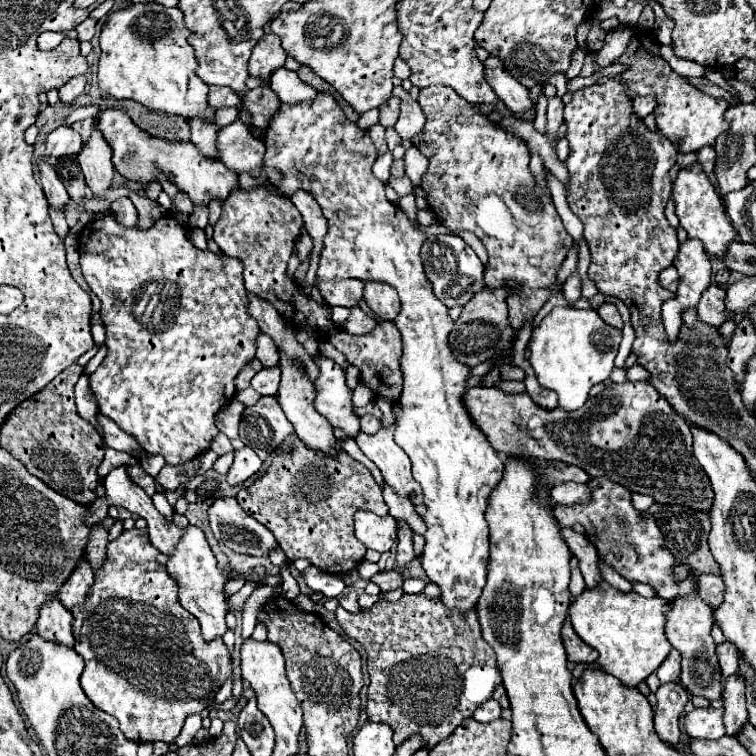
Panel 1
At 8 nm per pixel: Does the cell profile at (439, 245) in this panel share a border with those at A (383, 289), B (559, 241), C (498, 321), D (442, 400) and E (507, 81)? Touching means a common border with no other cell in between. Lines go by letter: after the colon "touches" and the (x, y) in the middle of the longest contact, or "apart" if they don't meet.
A: apart
B: touches (483, 275)
C: touches (472, 296)
D: touches (426, 277)
E: apart

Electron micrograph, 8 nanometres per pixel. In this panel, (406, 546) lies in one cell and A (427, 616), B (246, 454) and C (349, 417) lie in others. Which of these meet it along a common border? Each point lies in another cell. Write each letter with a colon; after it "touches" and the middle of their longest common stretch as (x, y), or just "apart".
A: apart
B: apart
C: apart

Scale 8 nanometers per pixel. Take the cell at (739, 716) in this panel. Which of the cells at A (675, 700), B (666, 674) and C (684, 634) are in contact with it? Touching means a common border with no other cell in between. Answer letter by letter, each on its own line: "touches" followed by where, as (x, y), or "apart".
A: apart
B: apart
C: touches (722, 694)

